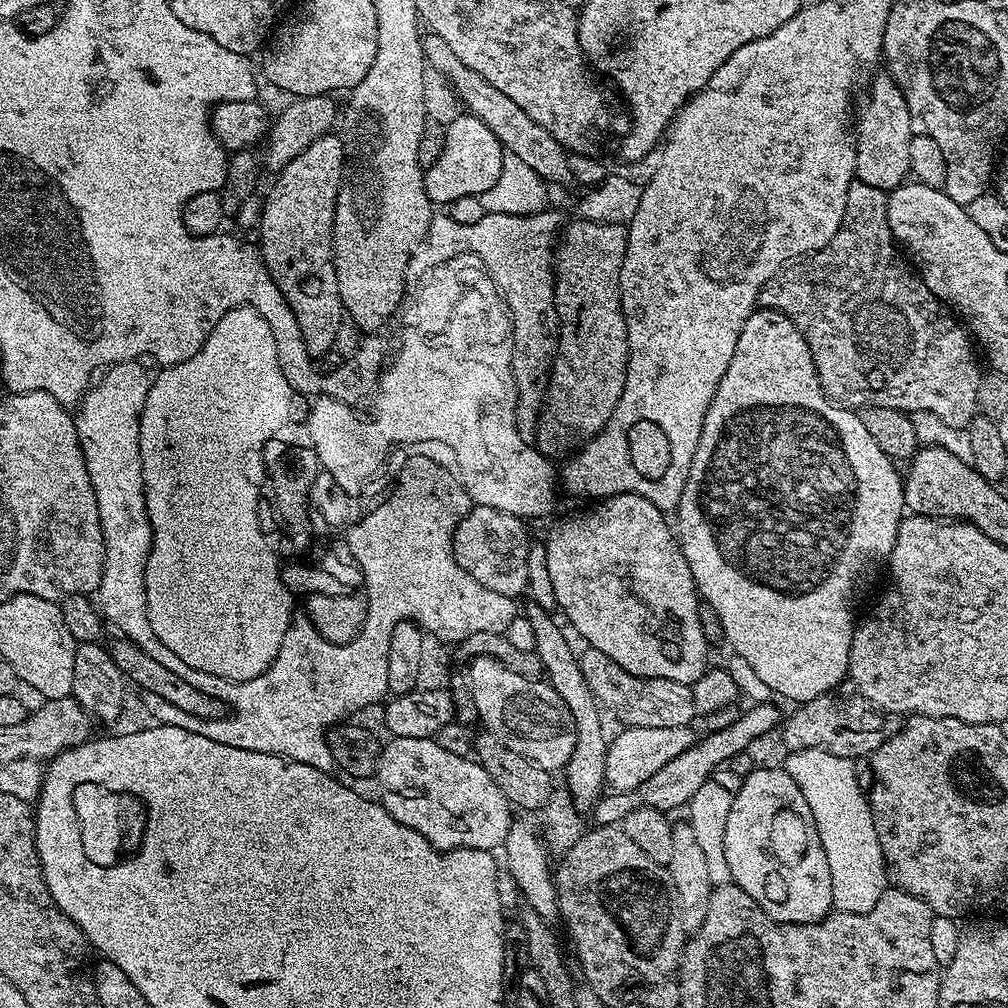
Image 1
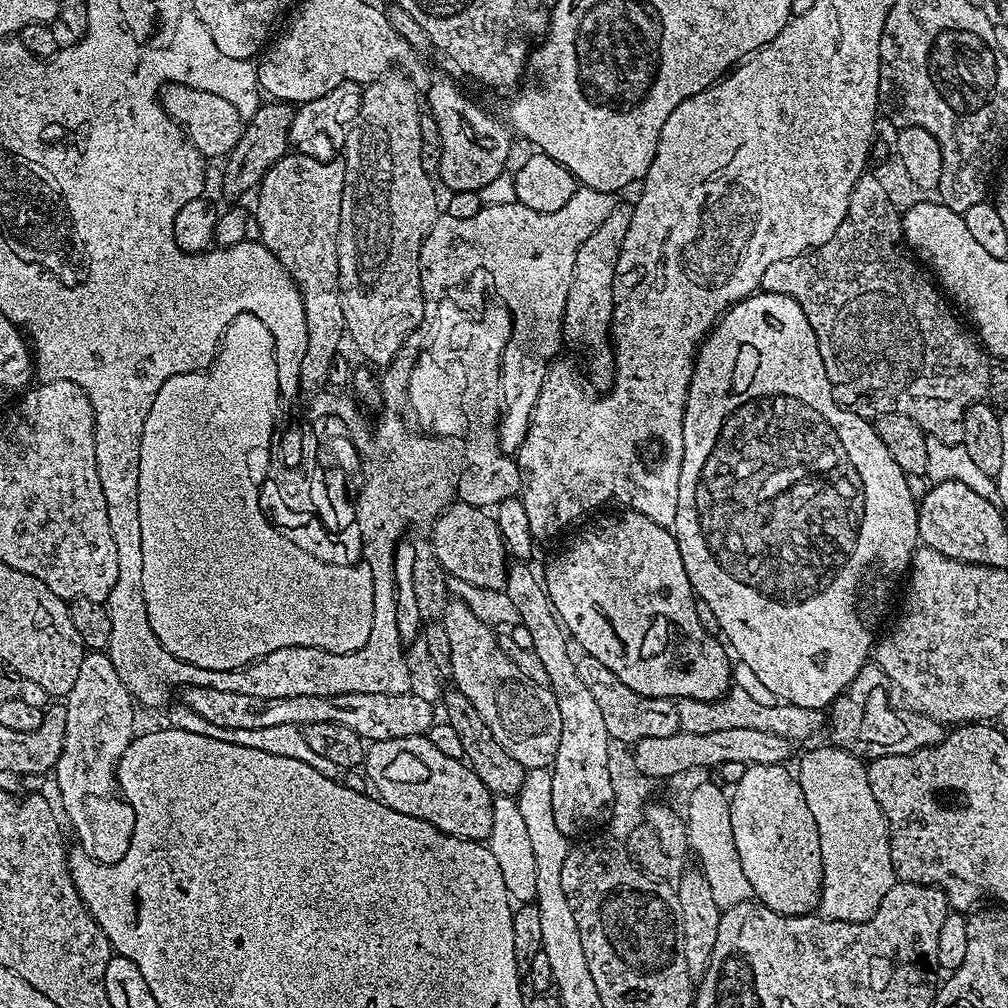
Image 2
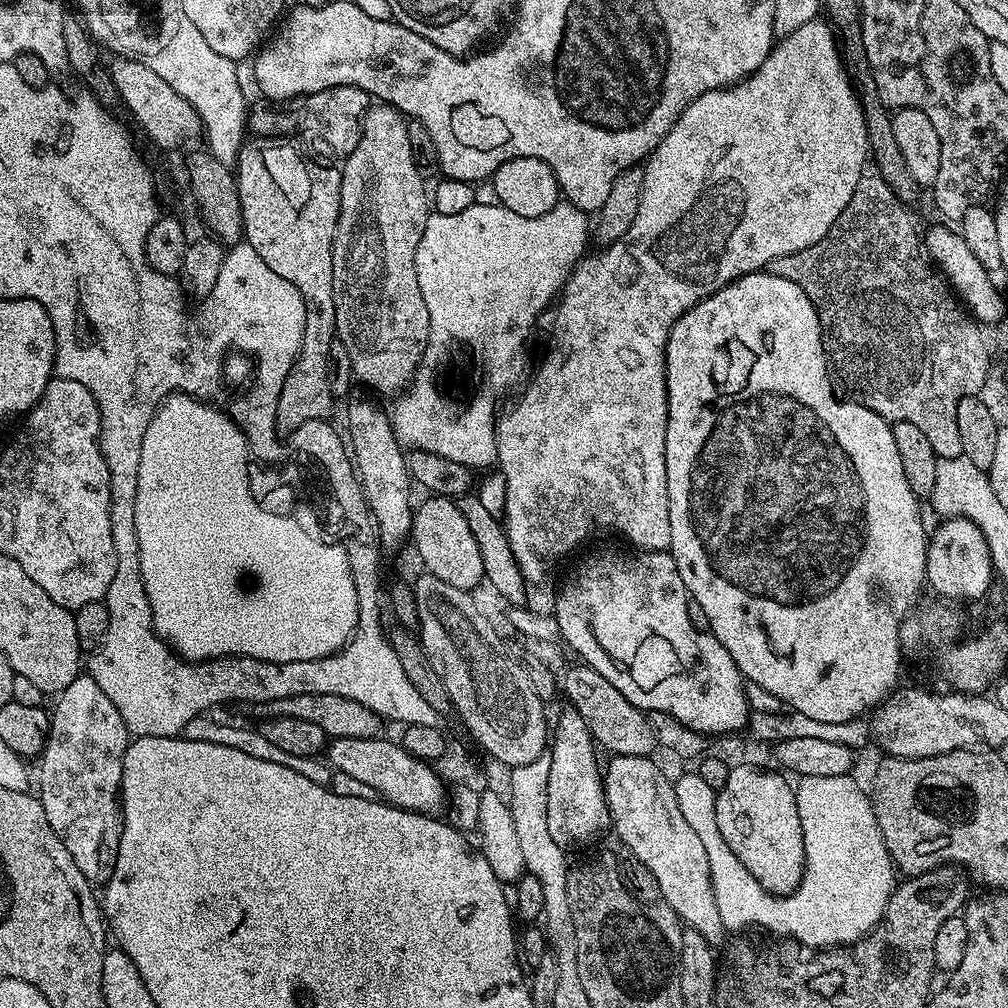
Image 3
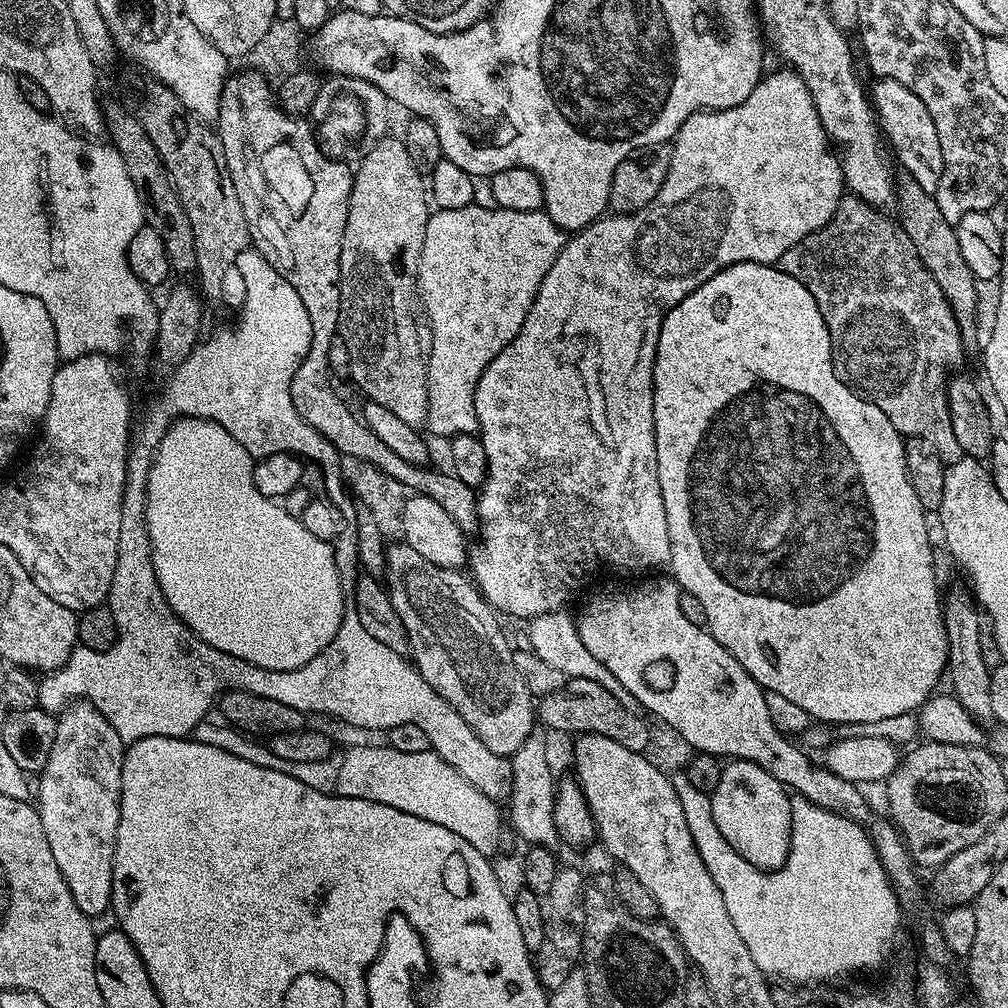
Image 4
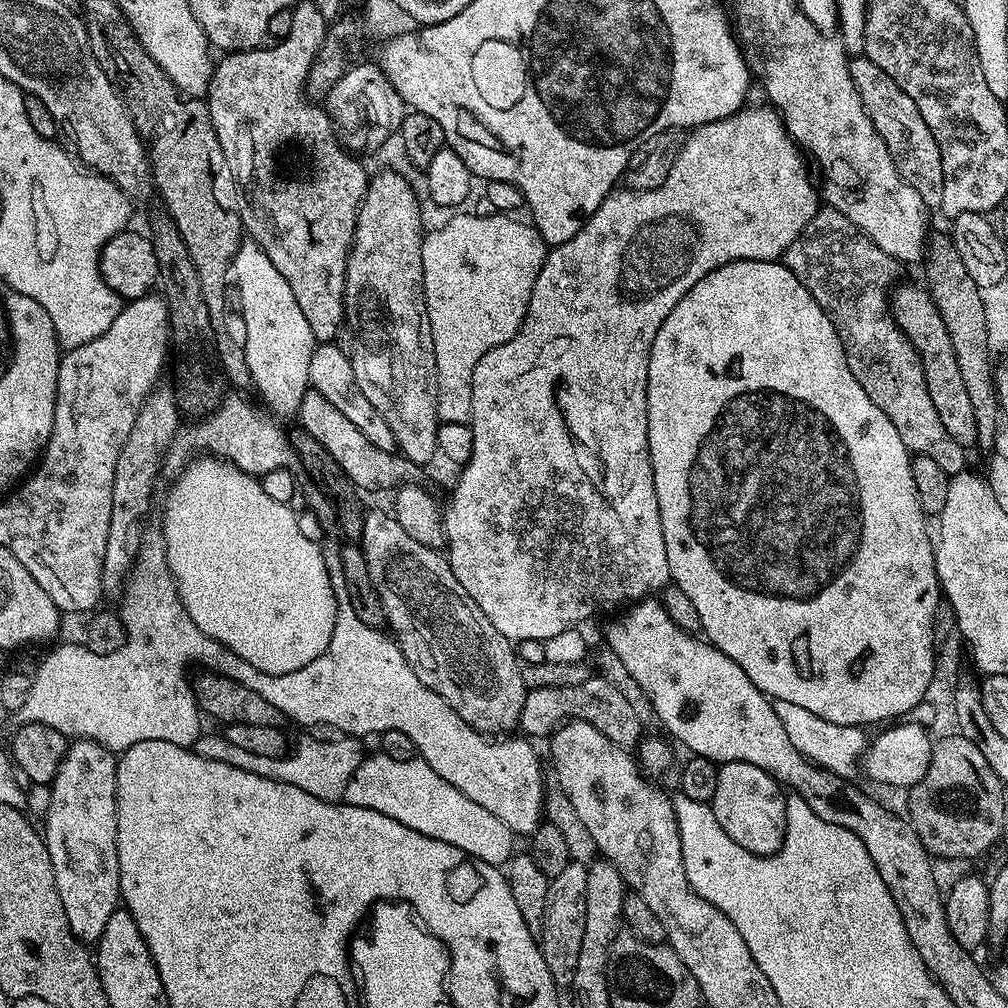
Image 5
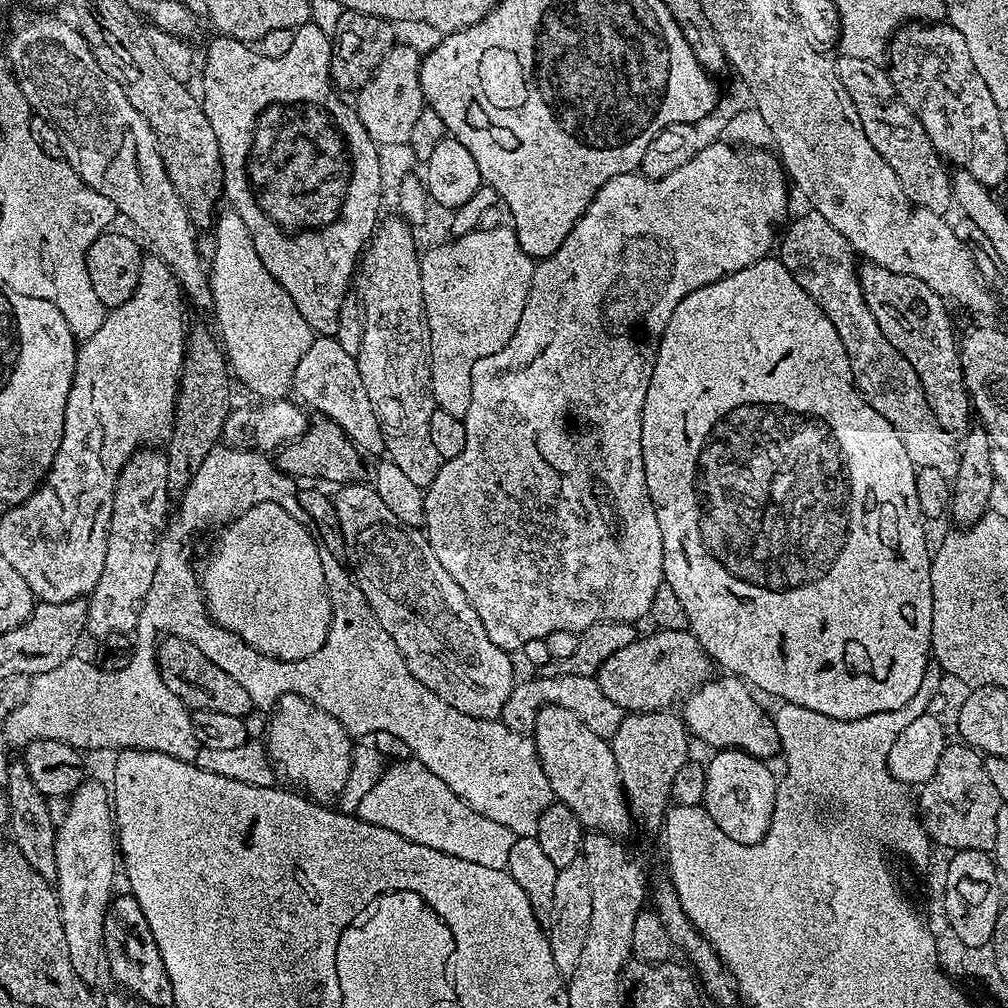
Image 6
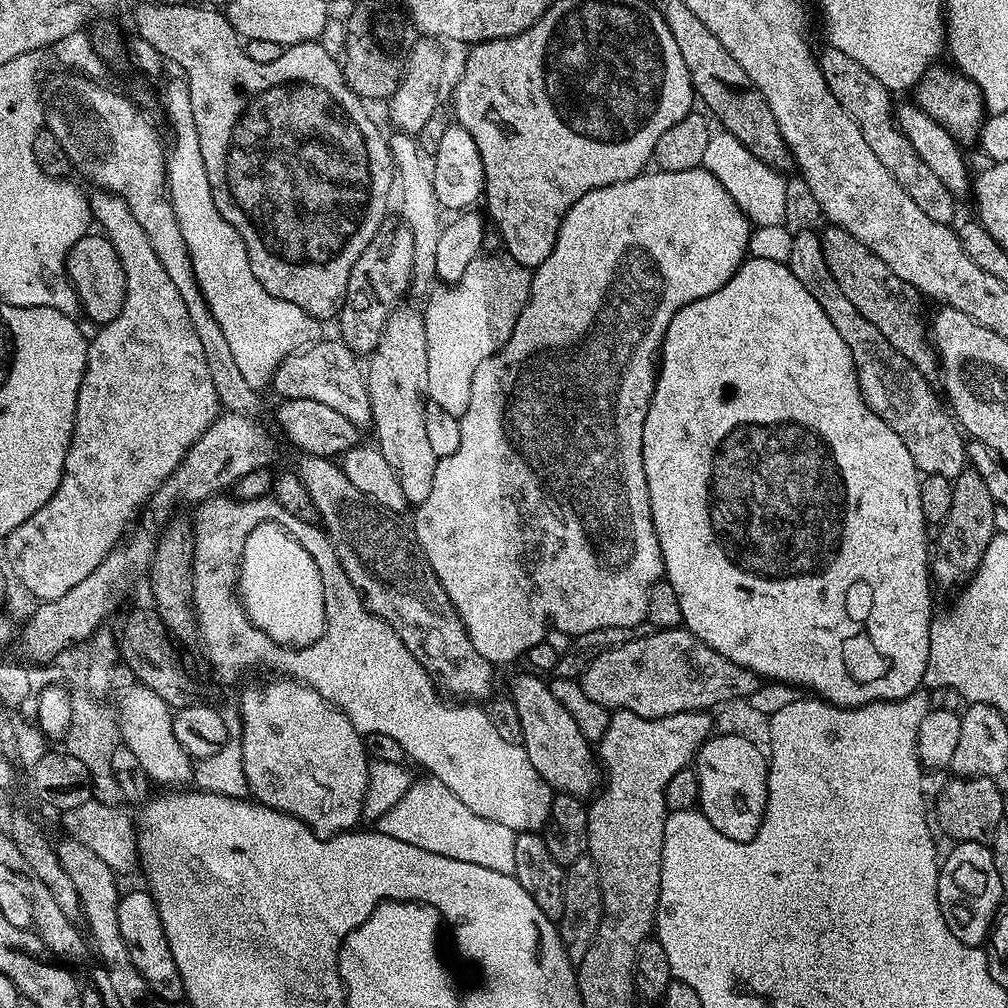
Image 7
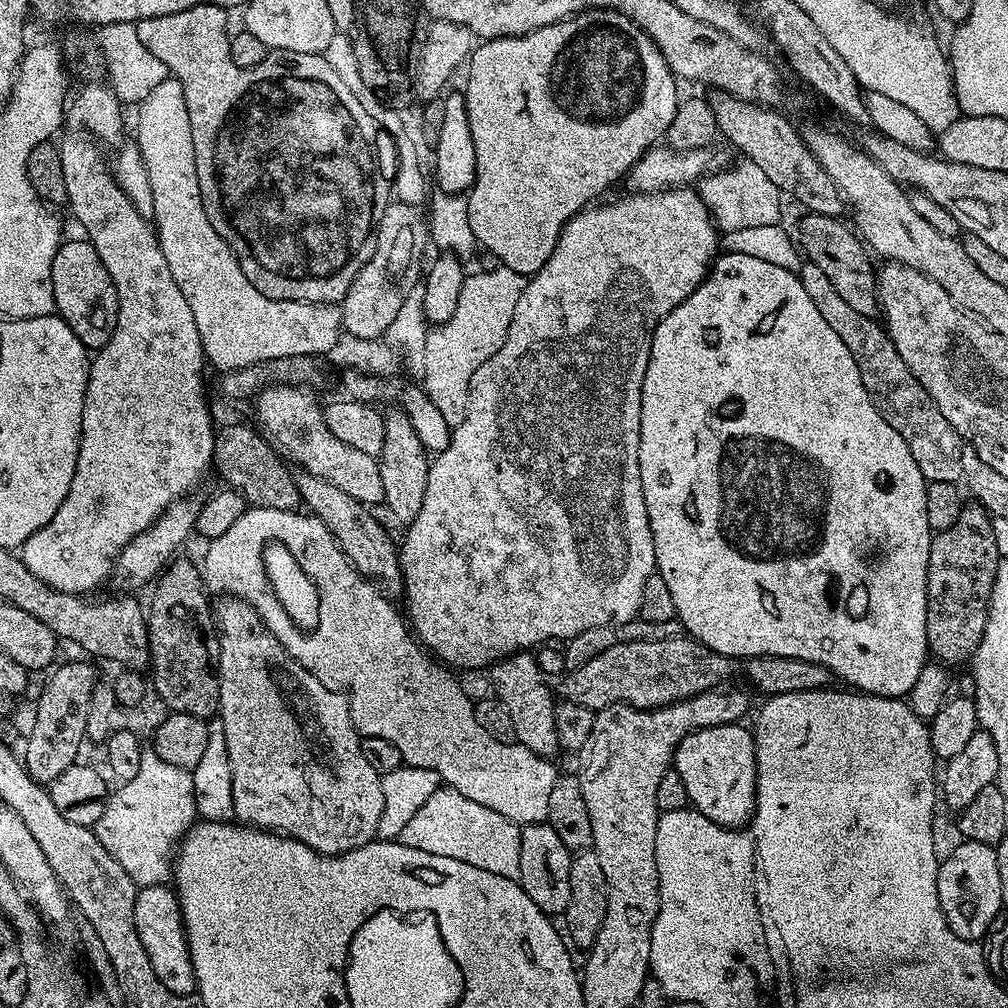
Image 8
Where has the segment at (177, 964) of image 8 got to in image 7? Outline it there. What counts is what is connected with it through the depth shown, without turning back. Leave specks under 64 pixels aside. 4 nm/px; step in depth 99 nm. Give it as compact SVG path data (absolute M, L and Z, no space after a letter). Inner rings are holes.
M125 891L118 902L118 930L122 930L122 938L130 950L130 962L146 978L150 990L158 998L179 1005L185 999L184 979L178 974L178 966L174 966L174 954L170 954L170 946L166 942L166 934L162 930L162 918L156 909L151 892Z

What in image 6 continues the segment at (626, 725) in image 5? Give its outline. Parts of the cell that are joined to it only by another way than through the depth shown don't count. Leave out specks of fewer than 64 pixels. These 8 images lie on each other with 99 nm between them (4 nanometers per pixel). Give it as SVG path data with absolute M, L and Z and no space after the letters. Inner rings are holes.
M574 674L537 676L537 680L528 680L525 683L519 681L512 687L510 698L507 699L500 717L501 723L504 723L511 732L527 735L530 730L528 708L539 710L548 704L553 704L562 706L562 710L571 710L572 713L578 714L578 718L582 718L582 722L586 722L586 726L590 726L590 730L594 730L594 734L598 734L603 740L611 741L612 736L618 734L618 728L622 726L626 713L618 706L618 702L612 702L602 692L602 686L595 676L575 676Z

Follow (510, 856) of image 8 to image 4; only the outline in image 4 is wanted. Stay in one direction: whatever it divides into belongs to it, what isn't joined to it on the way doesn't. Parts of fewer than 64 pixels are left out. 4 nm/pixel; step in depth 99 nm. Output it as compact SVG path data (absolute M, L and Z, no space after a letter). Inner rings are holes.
M360 744L350 749L335 769L335 795L382 802L382 806L414 814L415 819L438 822L438 826L446 826L446 830L458 834L458 838L466 838L474 850L489 858L495 857L500 848L500 839L504 836L501 805L486 798L478 786L470 786L470 782L437 752L408 754L389 746L379 748L376 744Z

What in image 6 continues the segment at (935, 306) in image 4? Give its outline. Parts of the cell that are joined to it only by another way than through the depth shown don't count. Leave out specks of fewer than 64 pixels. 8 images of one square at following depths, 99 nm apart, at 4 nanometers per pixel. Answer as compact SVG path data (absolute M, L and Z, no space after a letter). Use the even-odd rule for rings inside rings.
M811 210L805 212L805 216L798 217L796 221L793 219L783 229L778 244L780 263L791 270L792 277L814 297L830 322L834 322L842 338L842 346L846 346L856 387L869 406L878 410L878 414L882 414L882 418L894 426L913 464L917 468L938 470L955 478L960 461L957 437L947 432L938 418L934 418L914 366L910 366L903 354L890 346L886 334L882 334L882 326L878 326L874 314L870 314L870 306L866 306L860 285L858 254L850 242L842 238L842 234L838 234L838 230L834 230L826 218L822 218L822 214Z

